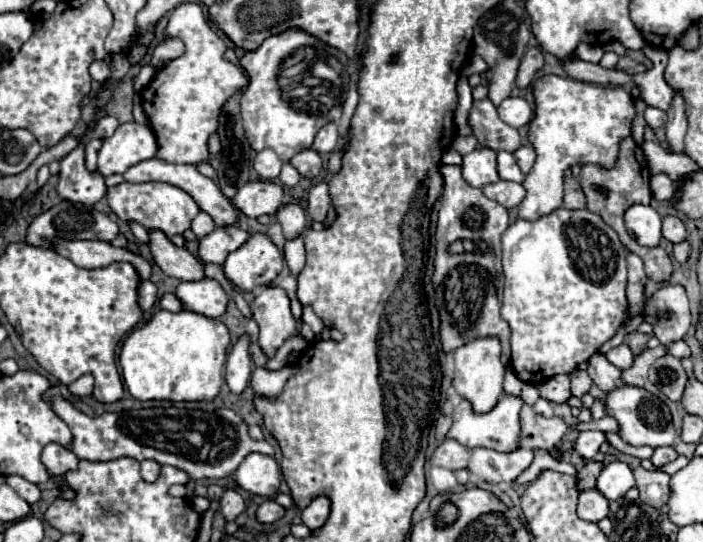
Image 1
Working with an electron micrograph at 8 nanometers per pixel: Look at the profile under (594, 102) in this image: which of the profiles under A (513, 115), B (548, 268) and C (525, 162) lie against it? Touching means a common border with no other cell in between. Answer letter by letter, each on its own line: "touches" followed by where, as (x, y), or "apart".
A: touches (533, 114)
B: touches (540, 217)
C: touches (535, 157)

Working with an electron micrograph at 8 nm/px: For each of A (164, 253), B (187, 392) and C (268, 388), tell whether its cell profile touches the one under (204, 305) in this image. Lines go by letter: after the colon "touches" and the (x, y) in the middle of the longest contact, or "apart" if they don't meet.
A: touches (193, 280)
B: touches (200, 314)
C: apart

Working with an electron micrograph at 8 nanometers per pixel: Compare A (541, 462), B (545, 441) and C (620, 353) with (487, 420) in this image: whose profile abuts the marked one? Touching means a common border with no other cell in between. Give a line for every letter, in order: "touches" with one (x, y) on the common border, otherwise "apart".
A: apart
B: touches (519, 424)
C: apart

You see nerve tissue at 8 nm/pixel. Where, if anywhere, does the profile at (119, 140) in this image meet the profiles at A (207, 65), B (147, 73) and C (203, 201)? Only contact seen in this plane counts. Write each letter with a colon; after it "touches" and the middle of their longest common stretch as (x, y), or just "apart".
A: touches (154, 139)
B: apart
C: touches (138, 162)

